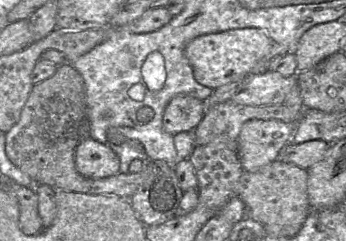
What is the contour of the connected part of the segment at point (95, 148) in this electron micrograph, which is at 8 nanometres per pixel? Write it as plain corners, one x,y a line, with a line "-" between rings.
91,136
82,138
76,147
77,171
90,179
107,178
120,173
120,159
108,146

